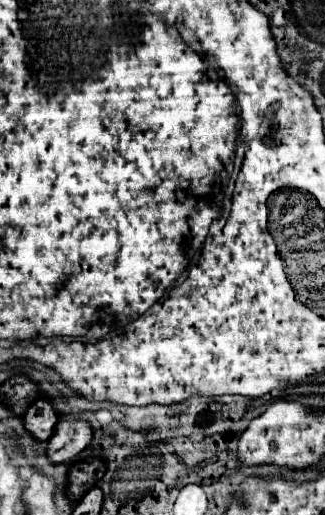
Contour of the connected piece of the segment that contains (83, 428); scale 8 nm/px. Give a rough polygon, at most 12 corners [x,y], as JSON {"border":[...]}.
{"border":[[61,417],[47,441],[53,465],[71,463],[91,441],[85,421]]}

